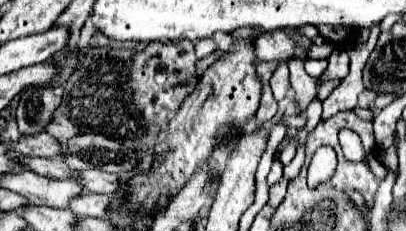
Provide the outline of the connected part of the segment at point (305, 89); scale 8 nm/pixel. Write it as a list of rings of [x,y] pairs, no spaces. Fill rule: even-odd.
[[[291,59],[287,65],[289,65],[289,73],[291,73],[291,87],[295,91],[295,103],[297,103],[300,111],[304,112],[307,103],[317,93],[317,87],[319,87],[321,77],[307,75],[307,71],[303,69],[303,63],[301,61],[293,61]]]

